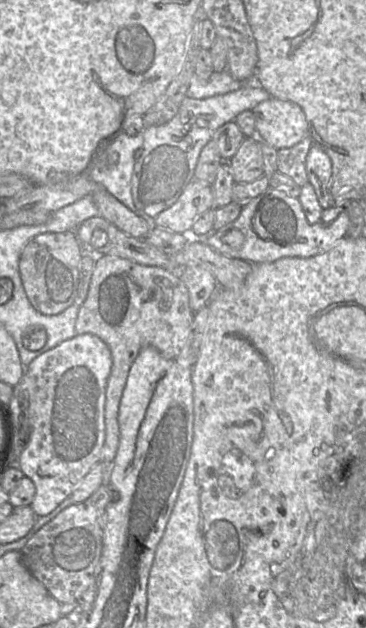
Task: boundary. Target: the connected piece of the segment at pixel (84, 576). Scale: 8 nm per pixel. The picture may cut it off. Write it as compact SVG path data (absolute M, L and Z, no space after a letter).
M102 484L86 501L73 504L42 526L20 550L21 561L61 604L78 602L97 576L104 539L104 517L111 489Z

